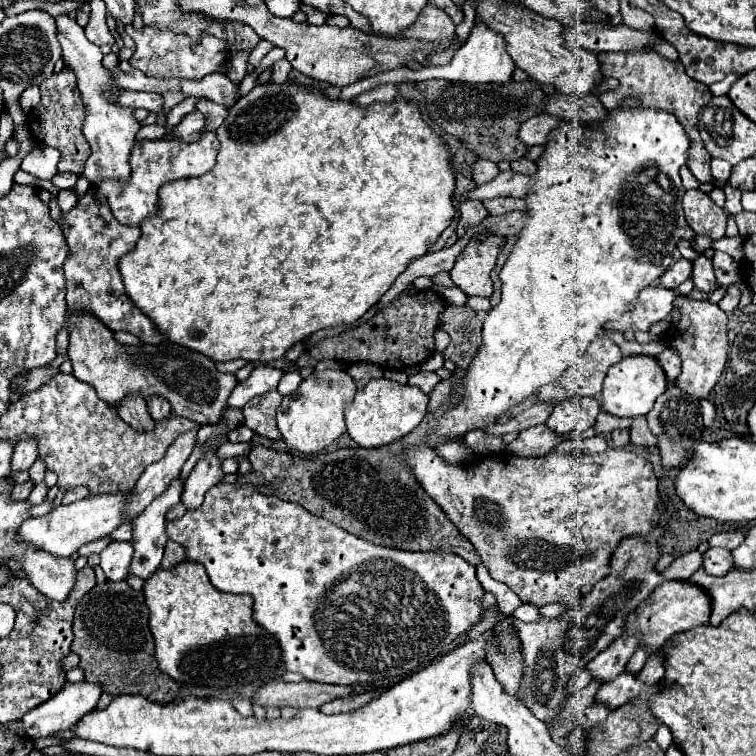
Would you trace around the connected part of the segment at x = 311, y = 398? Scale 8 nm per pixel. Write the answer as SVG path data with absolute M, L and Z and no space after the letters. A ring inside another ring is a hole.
M342 368L312 372L308 378L304 378L292 394L284 396L276 412L278 430L282 432L282 438L288 448L302 454L318 454L328 448L342 432L346 432L344 408L348 402L352 402L354 394L354 378L350 378L350 374Z

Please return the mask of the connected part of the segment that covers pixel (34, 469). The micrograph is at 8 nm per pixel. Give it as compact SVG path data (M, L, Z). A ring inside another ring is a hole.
M38 456L36 462L30 466L30 480L36 484L36 482L42 482L44 480L44 472L46 472L46 466L44 466L44 460Z

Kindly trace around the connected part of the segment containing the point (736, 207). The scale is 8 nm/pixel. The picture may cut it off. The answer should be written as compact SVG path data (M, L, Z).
M726 186L724 188L724 192L726 192L726 212L730 212L730 214L740 214L744 208L742 208L742 202L740 202L740 196L742 196L742 192L740 190L736 190L736 188L730 188L730 186Z

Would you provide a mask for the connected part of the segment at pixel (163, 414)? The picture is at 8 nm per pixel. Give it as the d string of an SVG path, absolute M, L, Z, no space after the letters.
M150 398L150 400L148 400L148 410L150 410L150 416L152 416L156 422L162 422L164 418L172 416L170 404L168 404L164 398Z

